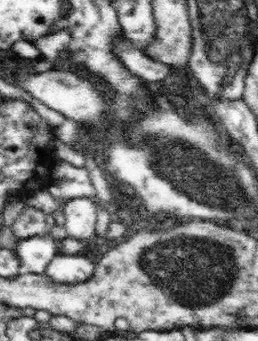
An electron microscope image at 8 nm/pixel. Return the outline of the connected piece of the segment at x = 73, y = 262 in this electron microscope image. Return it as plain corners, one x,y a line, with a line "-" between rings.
56,255
46,266
45,274
58,283
81,283
92,277
94,264
78,255

